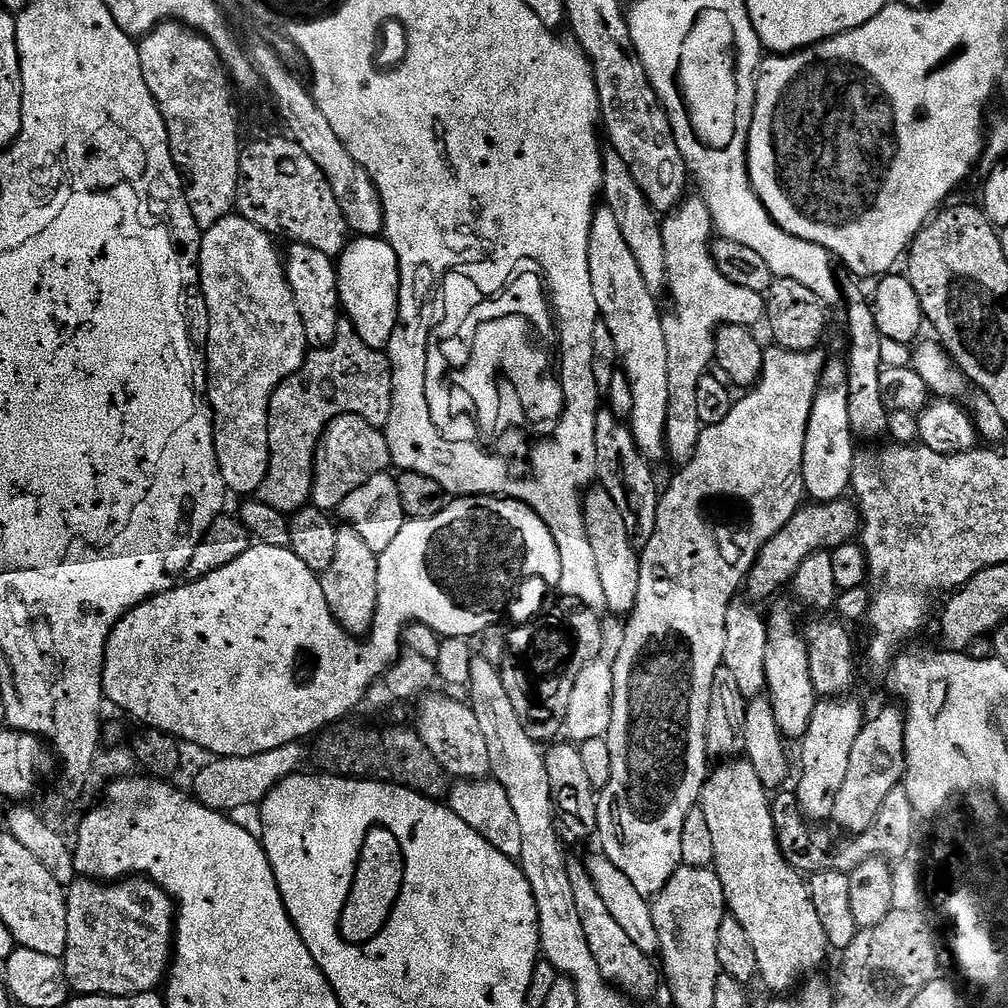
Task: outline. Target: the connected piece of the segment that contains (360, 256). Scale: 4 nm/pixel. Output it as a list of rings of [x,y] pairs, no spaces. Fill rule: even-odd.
[[[364,236],[356,240],[338,260],[338,287],[343,307],[348,307],[356,324],[388,324],[397,319],[399,298],[397,296],[398,271],[395,253],[382,238],[375,240]]]

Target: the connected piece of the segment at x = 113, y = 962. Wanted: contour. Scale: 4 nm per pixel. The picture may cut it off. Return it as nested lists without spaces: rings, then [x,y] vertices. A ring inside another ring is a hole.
[[[76,878],[72,889],[67,889],[68,933],[62,965],[64,979],[73,993],[82,996],[137,996],[161,987],[174,948],[174,904],[159,891],[152,890],[148,896],[142,885],[132,883],[140,882],[95,882],[90,878]]]

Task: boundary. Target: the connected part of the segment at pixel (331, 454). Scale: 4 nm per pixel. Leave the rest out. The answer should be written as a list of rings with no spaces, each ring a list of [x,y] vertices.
[[[336,416],[327,425],[316,447],[309,501],[313,507],[334,512],[363,482],[389,469],[390,456],[383,431],[361,416]]]

